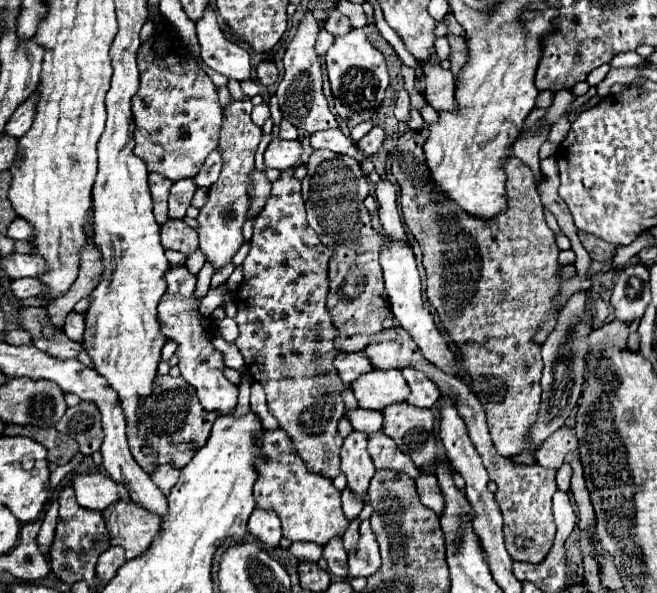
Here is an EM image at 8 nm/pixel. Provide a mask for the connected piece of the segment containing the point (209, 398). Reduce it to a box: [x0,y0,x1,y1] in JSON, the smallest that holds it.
[158,266,238,414]

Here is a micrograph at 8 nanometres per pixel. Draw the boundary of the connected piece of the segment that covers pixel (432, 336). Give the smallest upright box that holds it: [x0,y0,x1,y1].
[380,236,458,374]

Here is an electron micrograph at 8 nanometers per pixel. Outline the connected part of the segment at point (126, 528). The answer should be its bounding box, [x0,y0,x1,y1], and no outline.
[102,500,162,560]

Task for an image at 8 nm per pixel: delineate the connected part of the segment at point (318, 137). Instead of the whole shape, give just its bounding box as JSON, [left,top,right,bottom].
[310,128,366,162]

